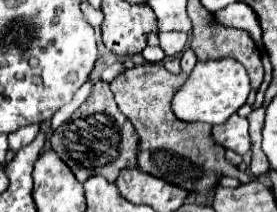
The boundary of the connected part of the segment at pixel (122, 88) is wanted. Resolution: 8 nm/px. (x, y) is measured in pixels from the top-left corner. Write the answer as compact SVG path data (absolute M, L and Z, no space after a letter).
M138 64L110 82L110 90L114 92L118 108L140 134L138 168L190 192L210 190L216 186L218 174L248 182L250 176L232 166L224 158L224 148L210 138L210 124L184 122L172 114L172 98L186 82L186 78L186 74L170 74L162 64Z

